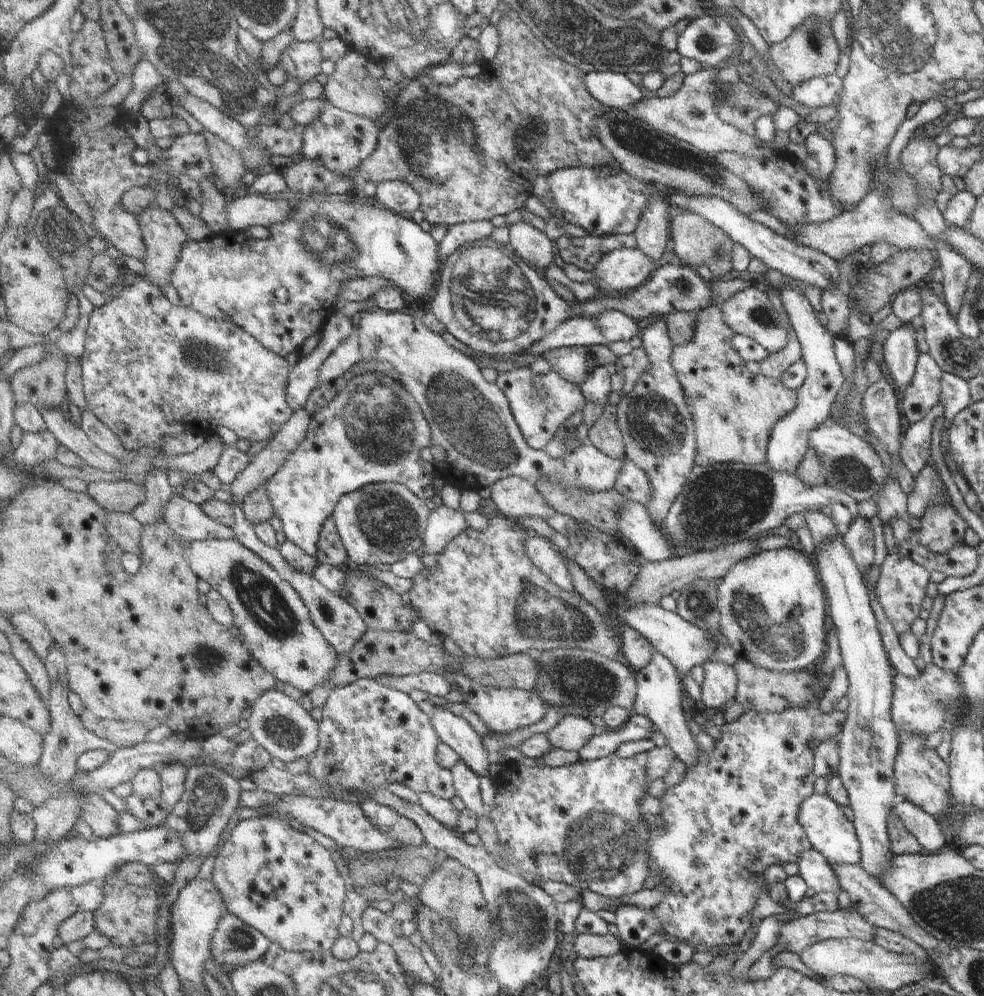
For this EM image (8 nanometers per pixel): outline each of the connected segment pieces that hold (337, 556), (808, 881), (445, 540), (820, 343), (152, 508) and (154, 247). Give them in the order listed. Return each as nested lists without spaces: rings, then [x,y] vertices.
[[[333,516],[324,522],[321,529],[321,536],[318,542],[318,562],[343,568],[345,562],[348,562],[349,553],[341,536],[339,536]]]
[[[808,847],[799,854],[795,860],[798,875],[809,888],[816,893],[824,892],[836,895],[840,888],[837,878],[831,870],[831,866],[825,857],[822,857],[815,849]]]
[[[445,504],[434,508],[429,516],[427,530],[425,530],[422,548],[424,554],[443,552],[453,538],[463,534],[467,529],[463,510],[457,512]]]
[[[789,280],[787,285],[779,290],[779,298],[800,346],[801,358],[805,362],[805,380],[796,390],[797,398],[793,410],[787,412],[783,418],[779,418],[771,427],[769,442],[765,449],[767,460],[765,465],[775,472],[787,472],[787,474],[793,474],[797,464],[801,462],[806,452],[809,432],[815,430],[829,417],[829,408],[844,381],[834,355],[834,338],[817,320],[817,314],[805,298],[803,289],[793,283]]]
[[[153,472],[145,478],[146,499],[134,510],[133,516],[142,524],[163,521],[165,506],[175,495],[175,488],[169,484],[167,472]]]
[[[158,205],[147,206],[143,212],[136,214],[136,217],[137,220],[140,220],[145,246],[147,246],[147,256],[145,256],[144,264],[146,269],[145,277],[151,284],[163,289],[169,282],[171,283],[173,270],[175,270],[177,262],[179,262],[183,247],[189,242],[189,237],[177,223],[173,213]]]

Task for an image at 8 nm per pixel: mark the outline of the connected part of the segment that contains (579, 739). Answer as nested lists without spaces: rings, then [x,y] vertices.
[[[566,716],[547,732],[547,738],[557,748],[581,752],[593,736],[599,736],[601,728],[592,724],[593,721],[577,716]]]

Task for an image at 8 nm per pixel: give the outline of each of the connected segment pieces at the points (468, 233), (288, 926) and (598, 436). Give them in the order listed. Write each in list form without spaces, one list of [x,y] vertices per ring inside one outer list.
[[[473,221],[448,227],[439,243],[439,258],[441,258],[439,262],[443,266],[447,256],[451,256],[453,251],[458,251],[464,245],[491,237],[495,228],[490,221]]]
[[[269,815],[253,817],[252,819],[245,819],[231,831],[223,846],[219,849],[218,855],[214,861],[214,869],[212,870],[211,877],[213,884],[219,888],[219,892],[225,896],[225,904],[229,908],[229,913],[235,914],[237,918],[241,918],[247,926],[255,927],[259,932],[263,933],[273,943],[279,943],[285,950],[291,952],[323,952],[332,950],[337,940],[339,940],[339,930],[337,926],[341,924],[341,916],[345,916],[345,900],[347,900],[347,889],[349,885],[346,880],[341,878],[333,858],[329,850],[322,846],[317,840],[308,836],[304,832],[298,832],[292,828],[289,823],[277,818],[271,818]]]
[[[616,405],[605,406],[603,416],[587,431],[587,442],[613,458],[626,456],[626,446],[617,428]]]

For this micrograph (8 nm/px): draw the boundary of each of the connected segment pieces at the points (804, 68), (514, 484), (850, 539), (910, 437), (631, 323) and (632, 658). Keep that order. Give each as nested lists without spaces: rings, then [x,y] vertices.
[[[815,16],[805,18],[803,24],[793,28],[783,42],[768,47],[771,61],[791,88],[799,86],[801,82],[807,82],[807,79],[833,75],[840,54],[829,22],[817,20]]]
[[[511,476],[497,481],[491,487],[492,501],[505,517],[547,518],[555,516],[555,508],[545,500],[534,483],[519,476]]]
[[[863,516],[853,519],[850,524],[847,532],[841,535],[841,540],[849,550],[849,556],[853,558],[857,570],[862,574],[863,570],[873,564],[873,534],[869,519]]]
[[[940,398],[919,422],[904,426],[899,444],[899,460],[903,468],[911,474],[911,478],[917,476],[925,463],[930,460],[931,426],[935,418],[943,416],[944,405],[945,401]]]
[[[609,310],[597,316],[594,320],[601,328],[601,332],[605,332],[607,342],[629,341],[634,336],[640,336],[640,328],[637,326],[632,316],[627,316],[624,312],[618,310]]]
[[[627,623],[619,625],[621,641],[623,644],[622,652],[625,658],[633,664],[633,668],[645,668],[653,660],[654,646],[641,634]]]

